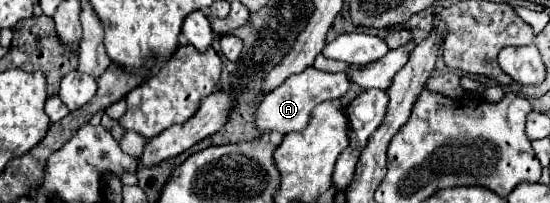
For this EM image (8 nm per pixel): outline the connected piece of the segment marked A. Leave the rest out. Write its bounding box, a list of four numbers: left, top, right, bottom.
[255,67,349,133]

